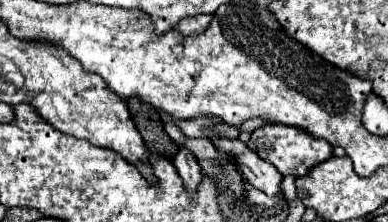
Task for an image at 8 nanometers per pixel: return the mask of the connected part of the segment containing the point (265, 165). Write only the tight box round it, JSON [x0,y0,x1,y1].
[210,136,282,196]

